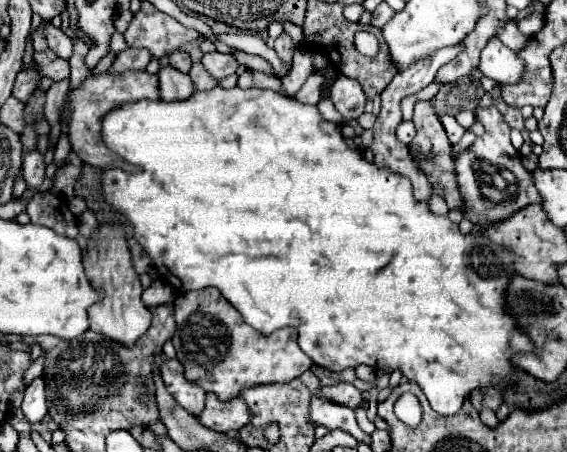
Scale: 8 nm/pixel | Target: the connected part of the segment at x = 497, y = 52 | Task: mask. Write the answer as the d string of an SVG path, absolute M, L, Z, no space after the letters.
M494 39L482 51L480 71L484 77L490 77L500 85L516 85L522 81L526 67L518 53L502 45L500 39Z

